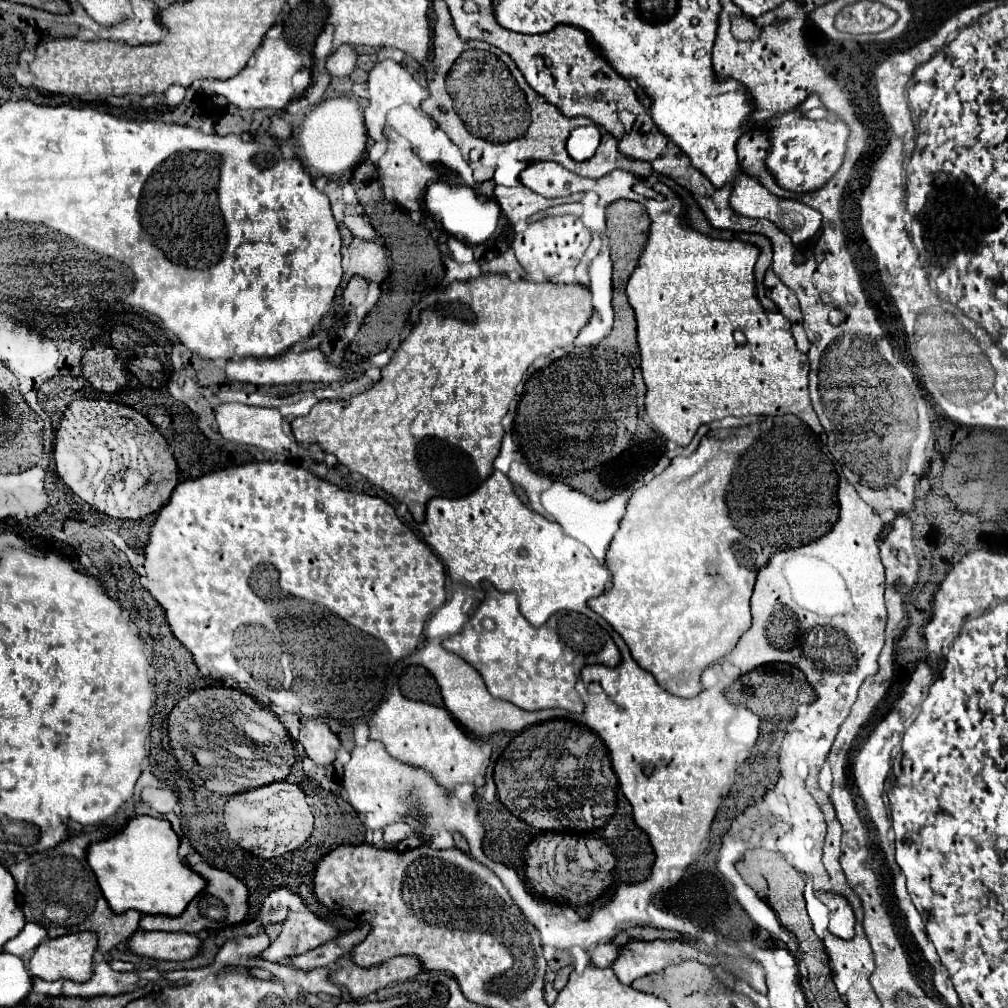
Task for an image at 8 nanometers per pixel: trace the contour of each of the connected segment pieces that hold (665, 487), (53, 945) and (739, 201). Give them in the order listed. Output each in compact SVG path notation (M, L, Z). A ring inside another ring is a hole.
M802 422L802 428L768 428L768 434L754 432L752 426L748 426L744 430L742 428L732 430L730 434L716 432L716 436L710 436L710 434L704 436L702 444L698 446L698 450L692 456L676 456L672 460L672 464L662 474L658 474L652 482L648 482L646 486L638 488L632 494L626 516L620 524L620 530L616 532L616 536L612 540L612 546L610 546L608 558L606 558L606 568L612 572L614 586L612 586L612 590L604 592L602 596L592 598L588 602L588 606L614 626L614 630L626 640L626 644L632 652L632 658L644 670L648 670L666 692L670 692L674 696L700 694L702 692L702 684L700 684L702 672L708 666L712 666L716 660L720 660L722 656L730 654L734 650L738 638L750 628L750 620L752 620L750 596L752 596L752 588L754 588L758 570L768 564L768 560L774 552L780 552L782 548L798 548L802 544L810 544L810 540L816 540L818 536L830 532L830 528L834 526L834 520L838 520L838 486L820 486L818 492L814 490L816 496L796 496L796 488L788 488L788 484L826 484L826 480L834 480L834 484L838 484L838 474L834 470L832 460L818 448L818 436L804 422Z
M78 932L78 934L66 934L60 938L48 938L44 940L36 950L28 964L28 970L32 976L42 980L74 980L74 982L88 982L94 972L94 952L98 946L98 936L94 932Z
M738 172L738 188L732 186L730 202L732 202L734 210L748 210L748 218L766 218L766 220L774 222L778 230L786 232L792 238L794 244L802 244L802 242L810 240L818 232L820 222L822 222L822 216L814 208L802 204L800 200L780 200L780 198L772 196L756 178L750 178L742 172Z

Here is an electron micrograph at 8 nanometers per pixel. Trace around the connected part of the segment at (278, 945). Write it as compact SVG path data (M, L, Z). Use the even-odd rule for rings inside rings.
M308 910L290 912L280 928L280 934L272 940L272 944L264 950L260 958L280 962L284 958L292 958L316 946L322 946L324 942L336 938L338 934L340 934L338 926L318 918Z

